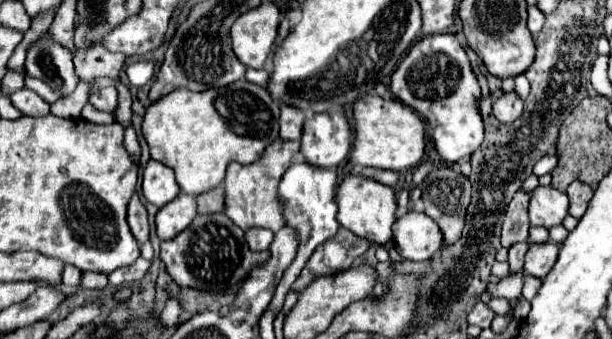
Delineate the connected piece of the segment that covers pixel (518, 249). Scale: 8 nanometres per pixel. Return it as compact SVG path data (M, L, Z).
M517 243L509 249L509 275L523 269L523 257L527 249L529 249L529 243Z

